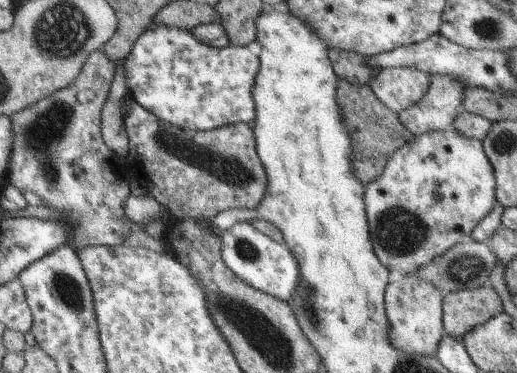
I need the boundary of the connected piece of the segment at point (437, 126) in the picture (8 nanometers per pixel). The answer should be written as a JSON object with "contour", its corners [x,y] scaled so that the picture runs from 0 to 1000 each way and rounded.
{"contour":[[[865,198],[834,201],[834,228],[818,260],[768,303],[774,327],[801,362],[874,340],[897,268],[897,228]]]}

